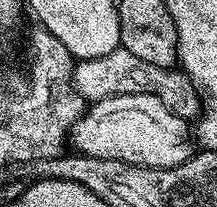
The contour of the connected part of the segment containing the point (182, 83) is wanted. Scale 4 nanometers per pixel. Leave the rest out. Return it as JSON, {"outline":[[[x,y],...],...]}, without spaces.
{"outline":[[[122,47],[98,59],[76,61],[70,80],[72,88],[88,103],[118,95],[154,95],[154,99],[162,99],[162,103],[166,103],[166,107],[179,117],[192,119],[201,112],[201,94],[183,71],[176,67],[171,69],[154,67],[154,63],[146,63],[143,59],[137,59],[135,55],[130,55],[130,51]]]}

